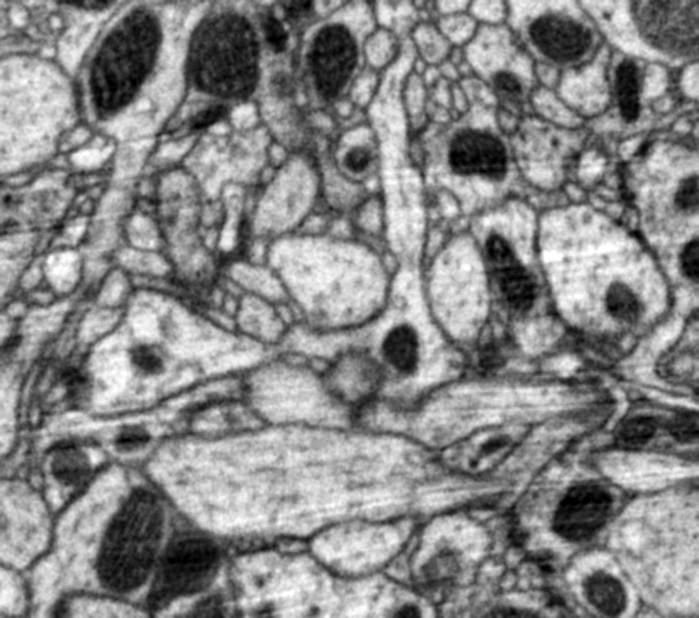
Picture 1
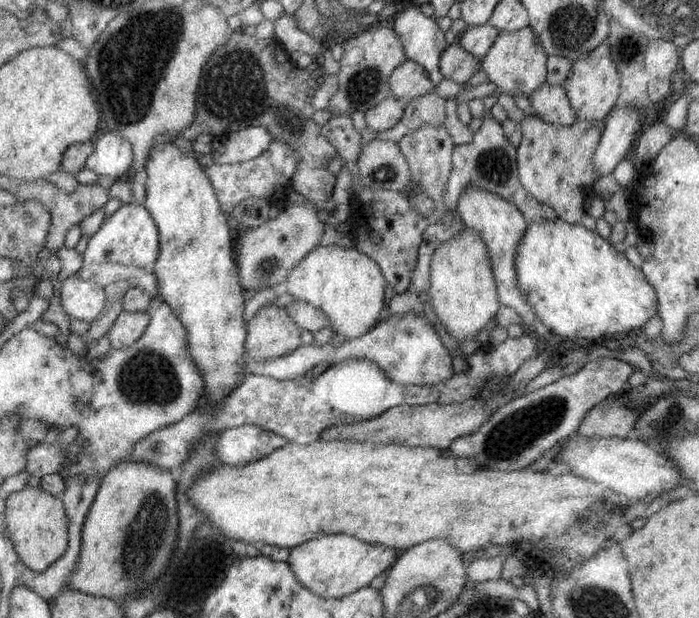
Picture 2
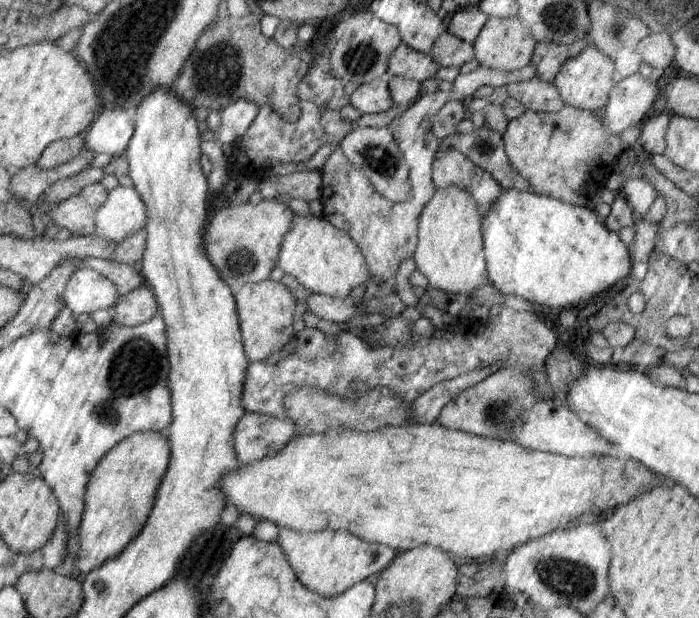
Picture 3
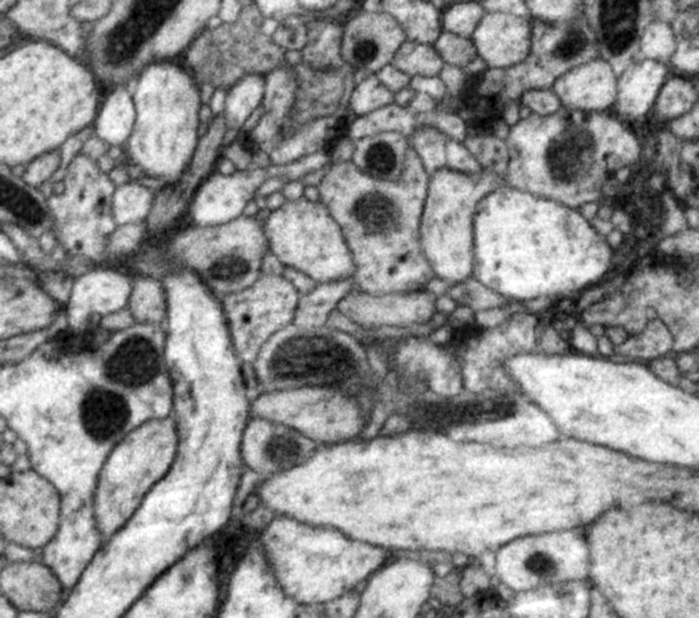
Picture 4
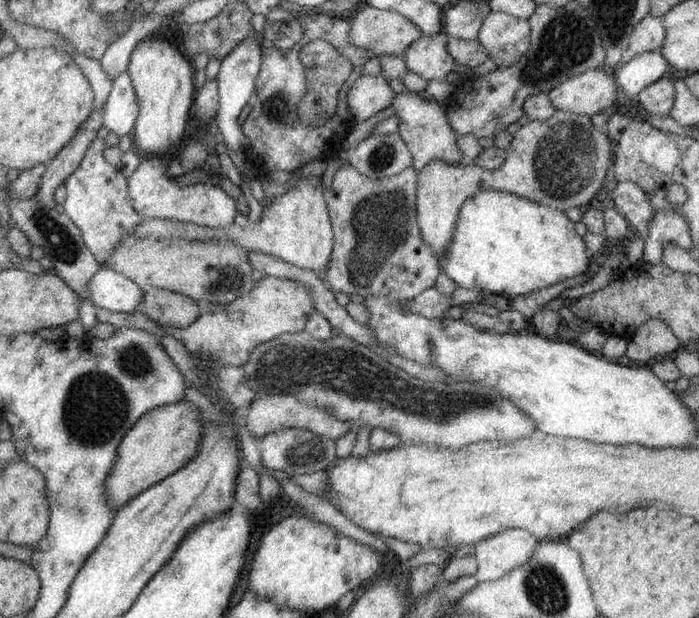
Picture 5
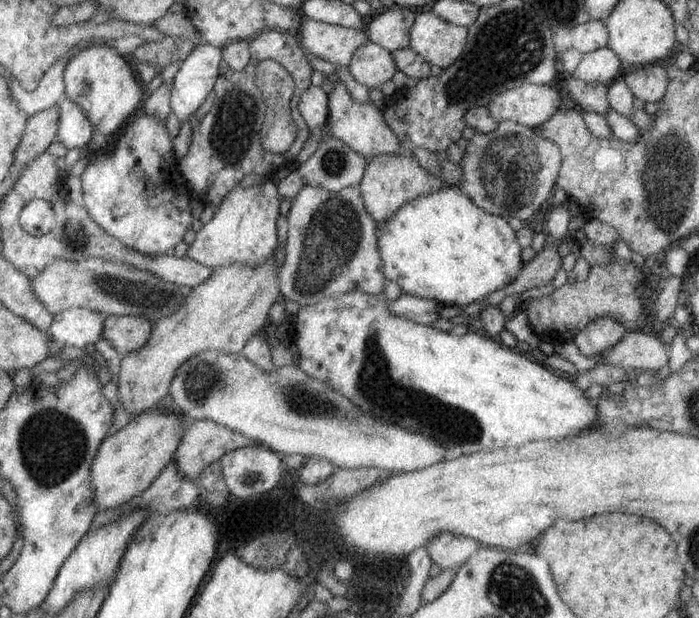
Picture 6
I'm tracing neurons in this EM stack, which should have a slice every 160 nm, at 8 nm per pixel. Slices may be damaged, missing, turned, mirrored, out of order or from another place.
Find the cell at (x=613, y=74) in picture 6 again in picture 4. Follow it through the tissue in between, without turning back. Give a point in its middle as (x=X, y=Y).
(x=638, y=86)

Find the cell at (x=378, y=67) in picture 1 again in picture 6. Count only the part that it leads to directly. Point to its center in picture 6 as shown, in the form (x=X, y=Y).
(x=371, y=66)

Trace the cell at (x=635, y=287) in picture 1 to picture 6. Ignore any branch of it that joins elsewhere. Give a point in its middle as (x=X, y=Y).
(x=439, y=247)

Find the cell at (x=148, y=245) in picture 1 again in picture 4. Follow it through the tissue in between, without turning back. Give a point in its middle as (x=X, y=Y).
(x=130, y=203)

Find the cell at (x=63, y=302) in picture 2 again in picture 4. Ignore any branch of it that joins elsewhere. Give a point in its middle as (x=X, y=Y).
(x=102, y=291)

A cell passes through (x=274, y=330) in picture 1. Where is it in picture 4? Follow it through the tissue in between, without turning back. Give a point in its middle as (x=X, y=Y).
(x=253, y=315)

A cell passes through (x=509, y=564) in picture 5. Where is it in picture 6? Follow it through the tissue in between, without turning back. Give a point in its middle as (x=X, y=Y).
(x=448, y=551)

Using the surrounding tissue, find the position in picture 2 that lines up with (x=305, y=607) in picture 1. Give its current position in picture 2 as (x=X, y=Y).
(x=298, y=617)

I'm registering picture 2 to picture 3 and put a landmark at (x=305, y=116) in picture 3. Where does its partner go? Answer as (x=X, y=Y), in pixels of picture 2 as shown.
(x=320, y=135)

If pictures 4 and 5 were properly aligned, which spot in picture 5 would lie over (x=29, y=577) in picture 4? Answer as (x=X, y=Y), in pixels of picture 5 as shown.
(x=21, y=582)

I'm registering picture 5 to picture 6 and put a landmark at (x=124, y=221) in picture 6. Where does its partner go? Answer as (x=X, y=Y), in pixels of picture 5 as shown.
(x=178, y=198)

